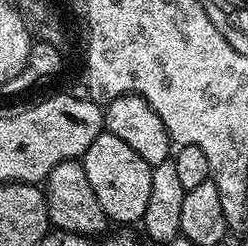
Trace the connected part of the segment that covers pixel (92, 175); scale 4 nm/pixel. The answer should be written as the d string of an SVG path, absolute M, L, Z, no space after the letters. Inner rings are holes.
M103 130L96 141L88 145L80 162L84 173L88 173L88 185L92 185L92 193L96 193L96 201L100 201L107 220L137 224L144 217L144 209L148 209L148 197L152 194L154 172L144 157L138 156L125 141L120 141L120 137Z

